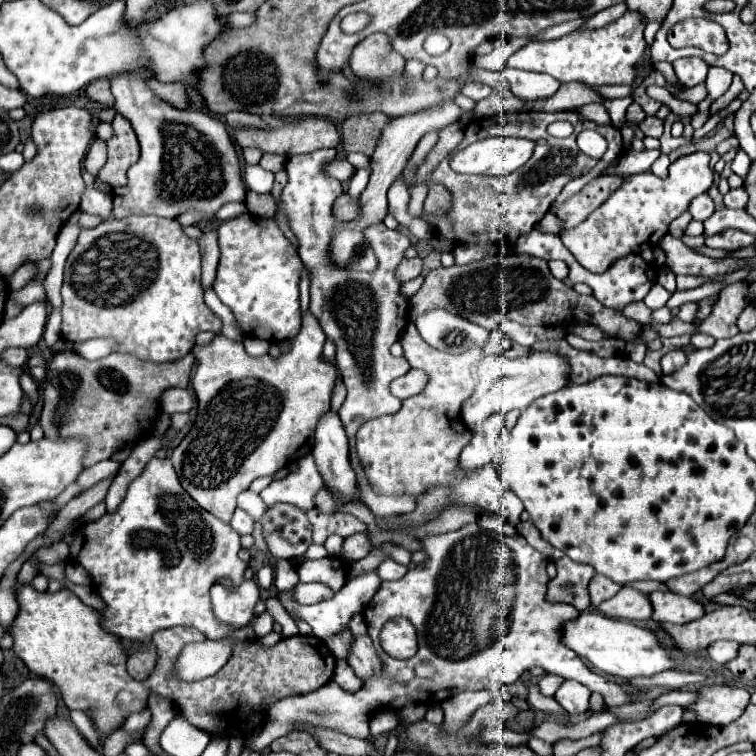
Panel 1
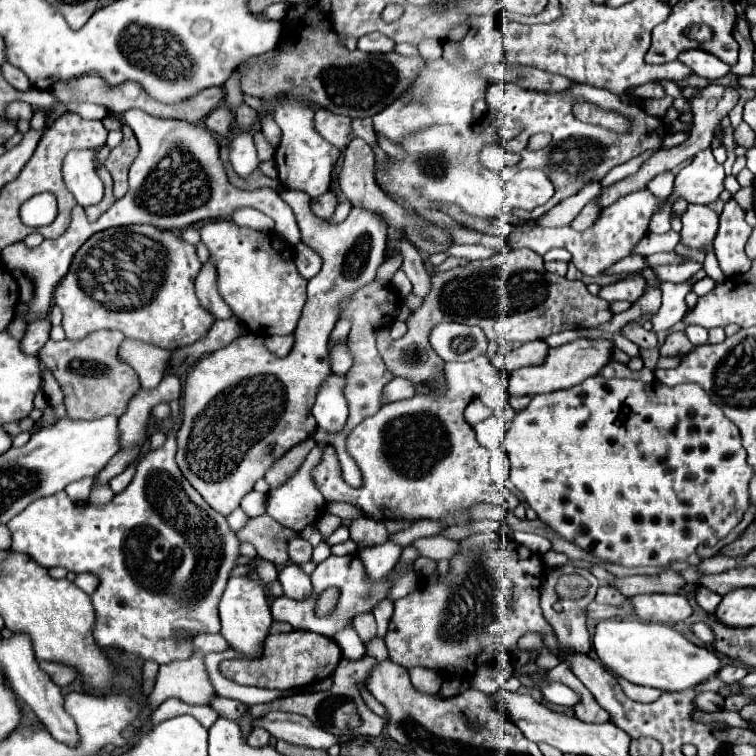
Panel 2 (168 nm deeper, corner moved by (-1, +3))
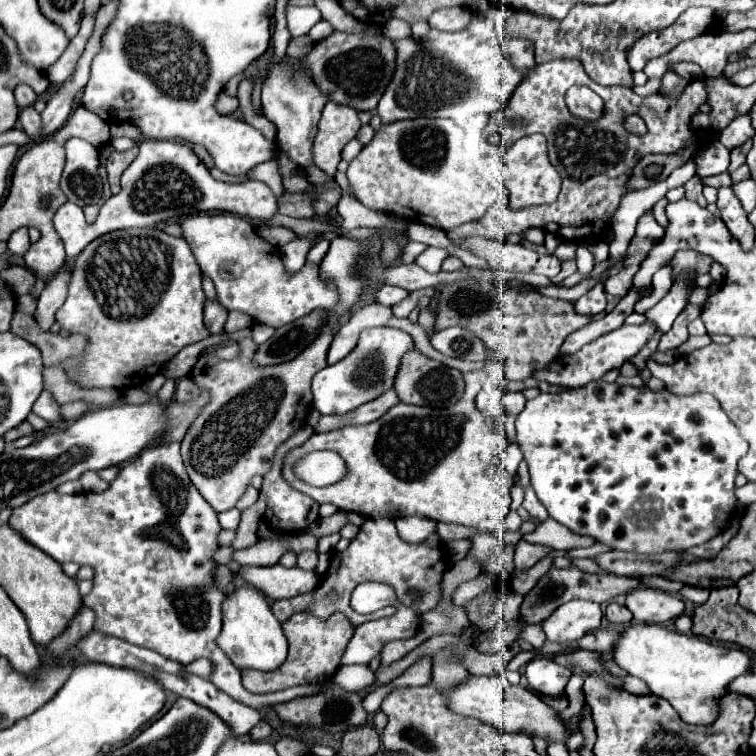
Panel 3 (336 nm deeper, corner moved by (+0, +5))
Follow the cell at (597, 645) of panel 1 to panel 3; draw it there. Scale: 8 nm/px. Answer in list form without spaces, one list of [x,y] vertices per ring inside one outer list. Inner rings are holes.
[[[656,624],[628,626],[610,654],[622,670],[644,680],[656,696],[666,698],[688,724],[712,724],[718,714],[716,700],[726,692],[726,684],[750,670],[750,658],[740,648],[726,650],[706,638],[678,634]]]

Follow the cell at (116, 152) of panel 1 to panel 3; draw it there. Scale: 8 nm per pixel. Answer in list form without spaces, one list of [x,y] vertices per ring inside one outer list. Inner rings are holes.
[[[134,144],[126,152],[112,152],[106,160],[106,170],[108,170],[108,180],[110,180],[110,190],[112,194],[120,192],[120,176],[122,172],[132,164],[132,160],[138,154],[138,144]]]

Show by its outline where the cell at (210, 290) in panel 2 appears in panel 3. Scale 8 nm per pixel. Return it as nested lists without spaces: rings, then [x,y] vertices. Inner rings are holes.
[[[206,300],[204,304],[204,322],[210,330],[210,334],[220,334],[224,330],[224,322],[226,322],[226,316],[228,316],[228,310],[218,304],[216,300]]]

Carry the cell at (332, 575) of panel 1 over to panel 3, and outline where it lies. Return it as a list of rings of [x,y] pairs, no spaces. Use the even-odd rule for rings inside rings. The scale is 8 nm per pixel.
[[[368,518],[360,526],[360,532],[350,542],[350,546],[344,552],[334,552],[330,556],[328,572],[322,578],[320,586],[314,590],[314,598],[312,598],[312,604],[306,610],[306,614],[326,620],[332,612],[342,612],[352,622],[352,626],[360,626],[360,624],[364,624],[368,620],[378,620],[382,616],[392,616],[394,606],[386,606],[386,608],[382,608],[382,610],[378,610],[374,614],[368,614],[368,616],[356,614],[350,608],[352,590],[360,582],[366,582],[366,580],[390,584],[396,590],[396,596],[398,596],[398,600],[402,604],[406,604],[410,608],[416,608],[416,612],[424,614],[424,612],[432,610],[436,606],[438,598],[441,597],[440,580],[442,580],[444,570],[446,570],[446,560],[444,560],[444,550],[442,548],[430,548],[426,544],[402,542],[398,538],[394,520],[390,520],[390,518],[378,518],[378,520]],[[412,590],[418,590],[416,598],[412,596]],[[328,592],[338,592],[338,600],[336,602],[326,602]]]

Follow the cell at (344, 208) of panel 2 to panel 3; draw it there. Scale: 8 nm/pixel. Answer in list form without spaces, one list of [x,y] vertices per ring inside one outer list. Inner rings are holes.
[[[294,238],[292,242],[288,242],[280,252],[282,252],[282,260],[288,272],[296,272],[304,266],[306,262],[306,254],[312,248],[314,240],[312,238]]]

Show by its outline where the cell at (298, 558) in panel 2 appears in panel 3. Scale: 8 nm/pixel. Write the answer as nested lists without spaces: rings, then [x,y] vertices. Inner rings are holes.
[[[304,550],[298,554],[298,568],[304,568],[304,570],[314,570],[316,566],[316,552],[312,550]]]

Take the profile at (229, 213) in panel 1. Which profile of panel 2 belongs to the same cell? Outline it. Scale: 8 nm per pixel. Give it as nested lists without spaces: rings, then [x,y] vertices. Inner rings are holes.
[[[253,208],[237,210],[237,214],[233,214],[231,220],[239,226],[247,226],[247,228],[253,228],[253,230],[259,230],[259,232],[273,232],[273,226],[275,226],[275,222],[269,216],[257,212]]]

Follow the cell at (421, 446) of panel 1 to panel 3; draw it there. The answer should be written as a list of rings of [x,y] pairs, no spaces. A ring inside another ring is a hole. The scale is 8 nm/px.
[[[472,370],[464,374],[466,390],[464,396],[442,410],[436,408],[426,408],[426,406],[414,406],[414,404],[396,404],[392,406],[380,420],[374,420],[372,424],[358,424],[358,426],[346,426],[334,432],[324,432],[324,434],[312,434],[306,444],[300,448],[292,450],[286,460],[284,460],[284,478],[292,488],[308,494],[314,498],[318,504],[330,502],[338,506],[338,510],[344,512],[356,512],[366,518],[400,518],[400,516],[424,516],[432,518],[436,522],[452,522],[452,524],[462,524],[468,528],[474,528],[476,534],[472,536],[472,550],[470,554],[484,564],[490,560],[494,546],[498,544],[496,530],[504,516],[510,510],[510,488],[502,486],[502,478],[498,476],[498,460],[502,458],[506,450],[506,434],[500,424],[488,422],[474,406],[474,398],[480,392],[482,378],[486,378],[484,370]],[[316,450],[336,450],[340,456],[344,456],[348,464],[348,476],[342,482],[336,482],[332,486],[316,488],[310,484],[304,484],[296,474],[294,474],[294,464],[296,460],[304,458],[308,452]]]

